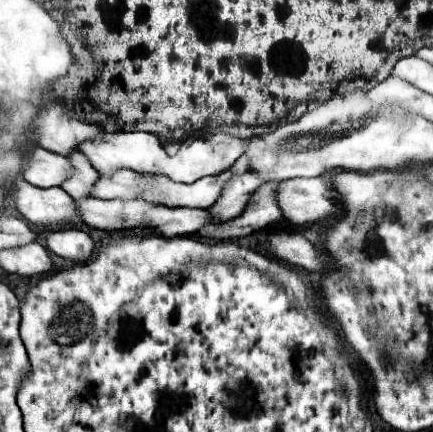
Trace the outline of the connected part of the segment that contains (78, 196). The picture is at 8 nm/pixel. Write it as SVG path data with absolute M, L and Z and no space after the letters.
M75 153L71 157L73 165L73 175L61 185L75 201L83 201L87 197L93 197L93 187L99 179L99 173L93 169L89 159L83 153Z

